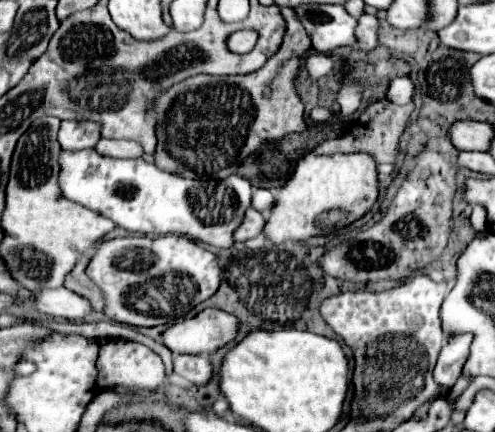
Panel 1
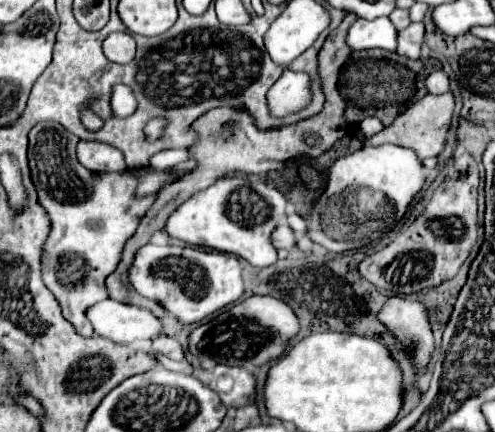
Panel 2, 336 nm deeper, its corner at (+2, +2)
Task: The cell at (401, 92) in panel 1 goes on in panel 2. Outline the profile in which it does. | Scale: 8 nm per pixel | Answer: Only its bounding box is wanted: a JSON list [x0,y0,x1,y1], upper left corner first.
[426,71,450,93]

